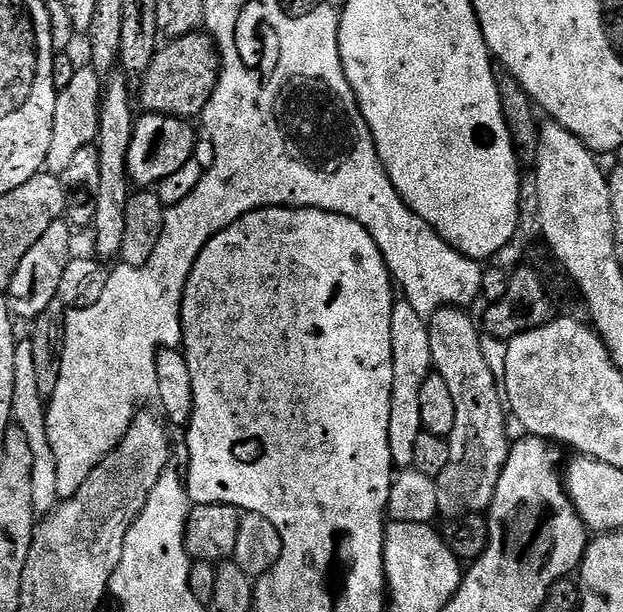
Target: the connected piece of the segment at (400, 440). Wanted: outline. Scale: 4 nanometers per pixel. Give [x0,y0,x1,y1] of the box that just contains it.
[390,302,433,469]

